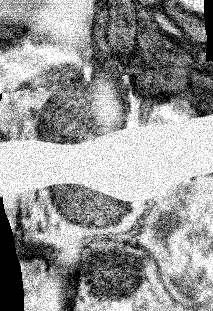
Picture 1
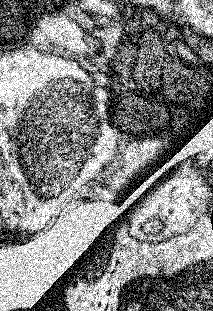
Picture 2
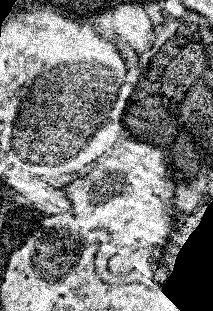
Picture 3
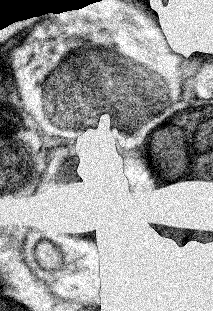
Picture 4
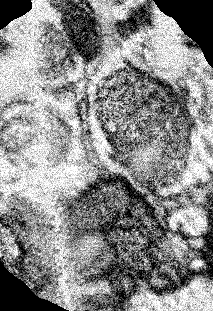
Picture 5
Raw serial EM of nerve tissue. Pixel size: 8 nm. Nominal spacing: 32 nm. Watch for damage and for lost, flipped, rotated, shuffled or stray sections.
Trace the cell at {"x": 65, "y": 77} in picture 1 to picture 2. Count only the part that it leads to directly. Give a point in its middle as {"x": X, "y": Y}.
{"x": 41, "y": 133}

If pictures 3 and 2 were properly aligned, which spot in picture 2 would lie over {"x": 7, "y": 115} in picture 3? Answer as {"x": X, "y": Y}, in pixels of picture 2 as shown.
{"x": 14, "y": 172}

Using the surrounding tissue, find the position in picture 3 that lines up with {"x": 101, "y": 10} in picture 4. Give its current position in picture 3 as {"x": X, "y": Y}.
{"x": 11, "y": 43}

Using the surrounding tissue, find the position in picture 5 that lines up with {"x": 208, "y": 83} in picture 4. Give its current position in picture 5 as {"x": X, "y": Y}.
{"x": 189, "y": 220}

